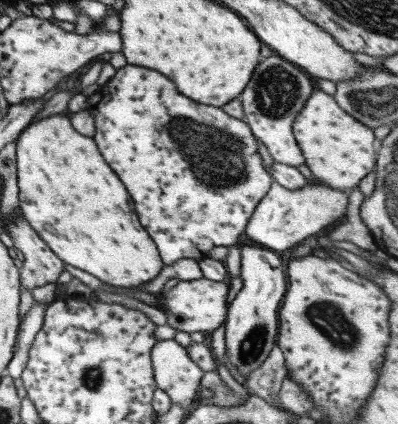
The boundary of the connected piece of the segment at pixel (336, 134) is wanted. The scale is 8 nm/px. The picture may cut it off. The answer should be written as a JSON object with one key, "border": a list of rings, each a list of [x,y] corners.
{"border":[[[320,89],[316,93],[310,93],[306,105],[294,117],[292,133],[302,152],[304,164],[318,183],[326,186],[330,183],[332,189],[350,191],[368,171],[374,169],[376,153],[372,147],[372,131],[362,123],[354,121],[350,115],[346,115],[334,103],[333,96],[322,93]]]}

